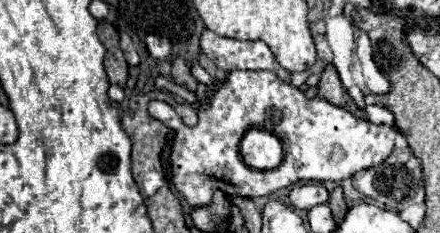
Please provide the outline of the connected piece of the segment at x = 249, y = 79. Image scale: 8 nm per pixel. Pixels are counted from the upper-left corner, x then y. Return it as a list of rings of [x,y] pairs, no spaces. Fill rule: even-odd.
[[[232,71],[228,73],[224,85],[214,93],[212,101],[206,105],[200,105],[198,111],[198,125],[188,127],[182,123],[178,113],[164,101],[150,101],[148,105],[150,117],[162,121],[168,129],[172,129],[174,143],[172,143],[172,183],[186,197],[186,201],[194,207],[204,207],[212,199],[214,189],[222,189],[226,195],[242,195],[242,197],[260,197],[270,195],[276,189],[288,187],[298,181],[342,181],[346,177],[352,177],[354,173],[362,169],[370,169],[380,165],[394,149],[394,137],[396,129],[388,125],[374,125],[364,119],[356,119],[350,111],[336,107],[320,97],[308,99],[300,89],[282,83],[272,71]],[[250,127],[262,127],[266,131],[272,131],[282,139],[284,145],[284,161],[270,171],[256,171],[252,167],[246,167],[238,153],[238,143],[244,137],[244,133]]]

